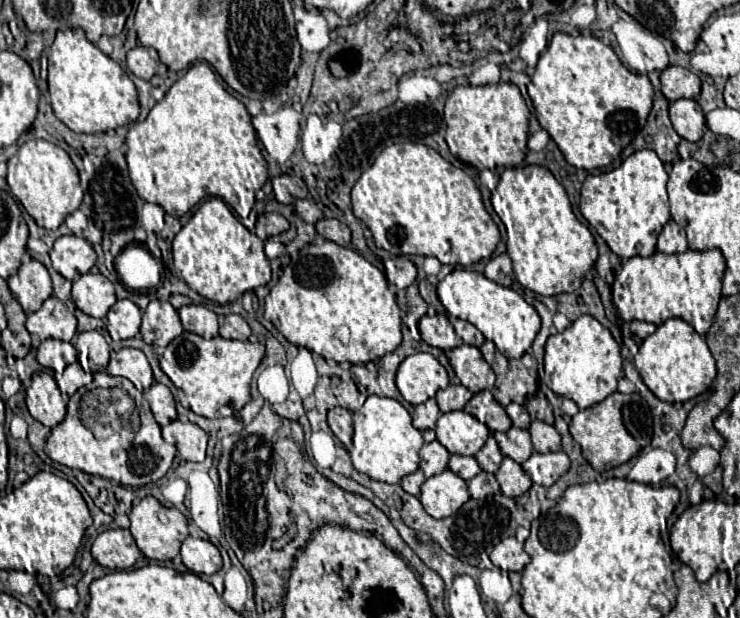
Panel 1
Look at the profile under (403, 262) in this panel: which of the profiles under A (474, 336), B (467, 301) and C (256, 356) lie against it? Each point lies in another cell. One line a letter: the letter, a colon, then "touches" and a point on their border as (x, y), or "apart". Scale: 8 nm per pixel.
A: apart
B: apart
C: apart

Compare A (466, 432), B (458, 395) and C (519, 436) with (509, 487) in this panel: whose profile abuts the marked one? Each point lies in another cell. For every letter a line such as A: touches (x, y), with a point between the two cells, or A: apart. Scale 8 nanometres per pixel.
A: apart
B: apart
C: touches (513, 459)

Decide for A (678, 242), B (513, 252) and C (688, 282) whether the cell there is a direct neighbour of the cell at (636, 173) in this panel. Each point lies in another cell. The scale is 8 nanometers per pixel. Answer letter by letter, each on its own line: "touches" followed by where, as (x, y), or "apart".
A: touches (659, 233)
B: touches (586, 223)
C: touches (640, 256)

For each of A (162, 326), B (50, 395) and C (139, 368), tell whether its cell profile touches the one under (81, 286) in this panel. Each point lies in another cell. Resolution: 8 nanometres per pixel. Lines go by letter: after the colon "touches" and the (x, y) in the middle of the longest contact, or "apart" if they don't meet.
A: apart
B: apart
C: apart

